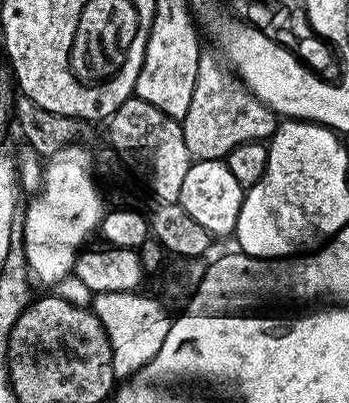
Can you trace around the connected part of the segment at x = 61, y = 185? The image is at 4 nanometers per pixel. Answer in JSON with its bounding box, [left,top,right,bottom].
[20,144,101,286]

